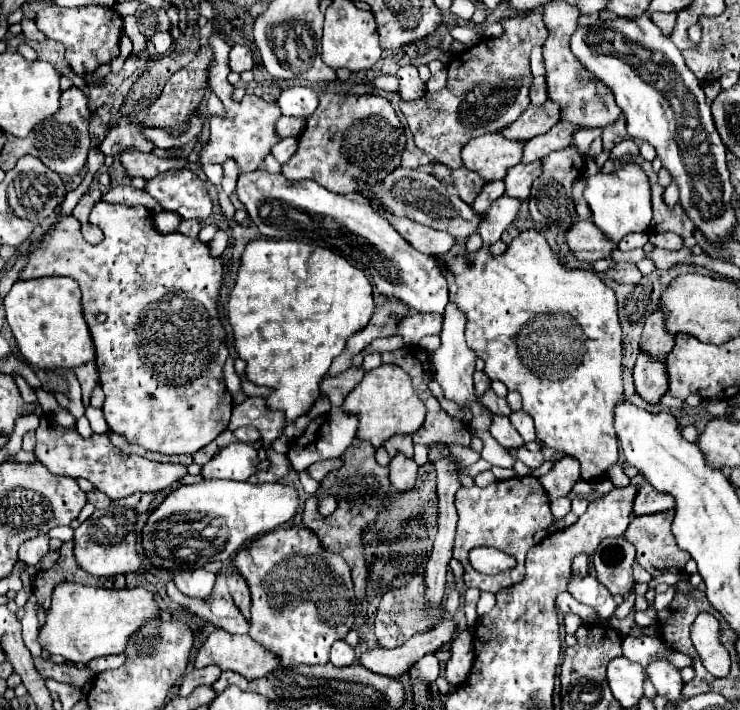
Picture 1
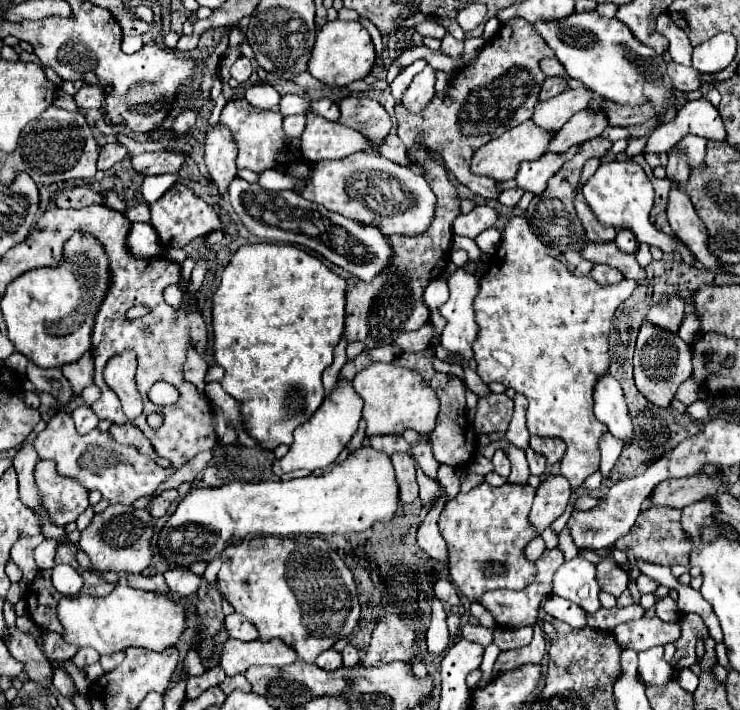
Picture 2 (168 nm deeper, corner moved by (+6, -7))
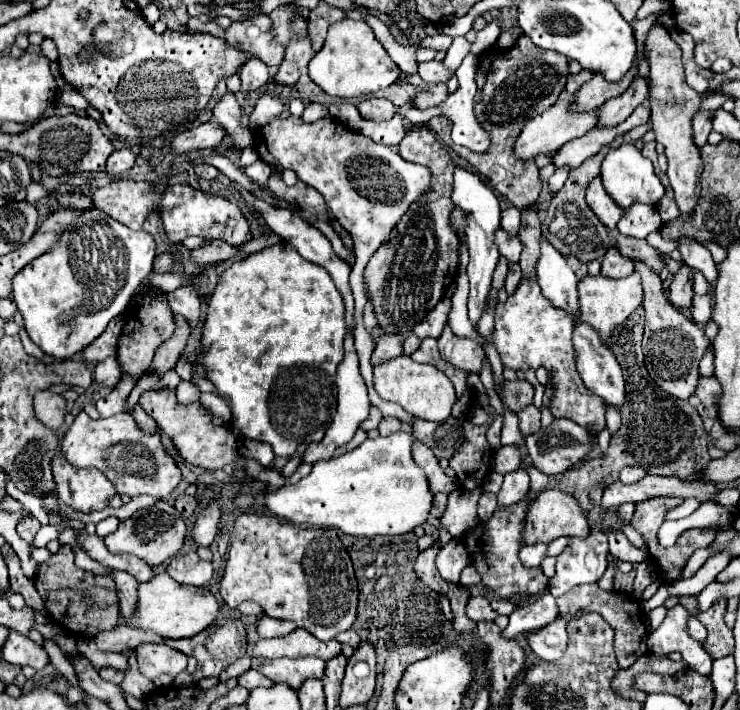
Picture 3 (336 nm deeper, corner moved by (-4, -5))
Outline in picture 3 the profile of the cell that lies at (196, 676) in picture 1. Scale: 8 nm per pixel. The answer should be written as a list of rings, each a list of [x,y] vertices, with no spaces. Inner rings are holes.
[[[244,656],[244,658],[236,660],[234,664],[230,664],[230,666],[220,674],[220,680],[226,682],[228,678],[238,678],[238,676],[242,676],[242,674],[248,672],[248,670],[250,670],[250,656]]]

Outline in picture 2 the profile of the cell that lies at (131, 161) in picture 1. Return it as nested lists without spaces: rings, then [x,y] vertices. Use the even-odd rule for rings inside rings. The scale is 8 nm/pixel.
[[[180,150],[138,154],[138,156],[132,156],[132,168],[142,176],[176,174],[182,168],[182,160],[184,160],[184,154]]]

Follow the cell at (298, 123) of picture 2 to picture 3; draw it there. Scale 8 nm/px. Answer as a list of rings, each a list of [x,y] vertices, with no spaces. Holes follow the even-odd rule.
[[[308,104],[304,114],[302,114],[302,120],[304,122],[316,122],[320,118],[328,118],[330,112],[328,112],[328,106],[322,106],[322,104]]]

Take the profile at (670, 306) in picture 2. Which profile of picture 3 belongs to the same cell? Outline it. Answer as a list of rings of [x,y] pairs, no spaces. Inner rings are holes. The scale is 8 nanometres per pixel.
[[[682,264],[682,268],[672,278],[672,284],[670,284],[670,290],[668,290],[668,300],[676,308],[684,310],[684,308],[692,306],[692,296],[694,296],[692,270],[686,264]]]

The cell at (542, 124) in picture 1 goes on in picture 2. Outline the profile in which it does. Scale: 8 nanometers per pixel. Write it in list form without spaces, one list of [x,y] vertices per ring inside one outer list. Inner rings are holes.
[[[570,80],[570,86],[562,94],[558,94],[556,98],[550,98],[546,102],[538,102],[538,106],[534,108],[532,120],[536,126],[542,126],[544,130],[556,132],[576,112],[588,108],[592,98],[594,98],[594,94],[586,86],[582,86],[576,80]]]

